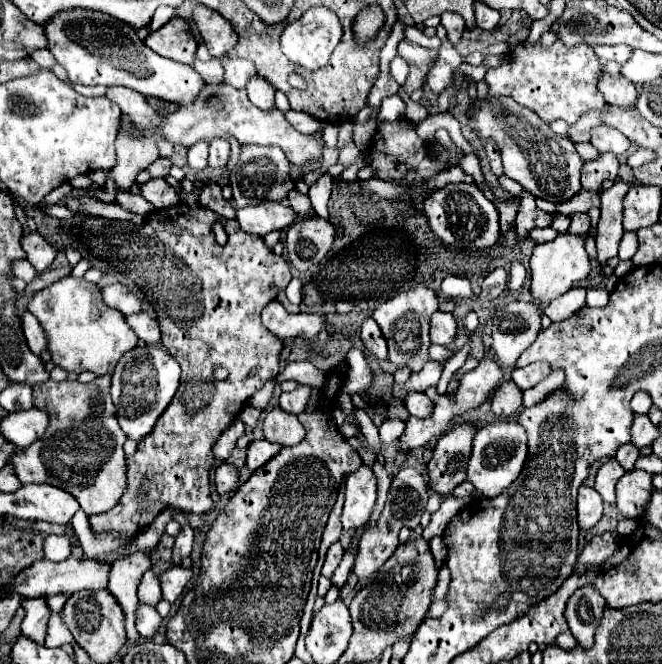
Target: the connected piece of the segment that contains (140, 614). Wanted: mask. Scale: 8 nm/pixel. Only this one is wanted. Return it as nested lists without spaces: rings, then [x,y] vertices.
[[[138,603],[138,609],[136,609],[134,615],[136,615],[136,629],[138,629],[138,633],[144,639],[152,639],[154,633],[158,631],[160,623],[162,623],[162,617],[158,615],[158,611],[152,605]]]

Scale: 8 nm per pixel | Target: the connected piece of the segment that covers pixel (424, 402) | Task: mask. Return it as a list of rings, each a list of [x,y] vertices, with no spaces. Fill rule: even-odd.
[[[408,393],[404,397],[404,405],[414,417],[430,417],[430,411],[434,407],[432,401],[424,393]]]

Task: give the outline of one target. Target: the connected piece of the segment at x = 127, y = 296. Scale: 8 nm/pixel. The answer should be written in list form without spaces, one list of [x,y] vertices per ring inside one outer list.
[[[114,283],[114,285],[108,285],[102,289],[102,299],[108,307],[124,313],[124,315],[132,315],[132,313],[140,313],[142,311],[142,305],[136,297],[132,297],[132,293],[120,285],[120,283]]]

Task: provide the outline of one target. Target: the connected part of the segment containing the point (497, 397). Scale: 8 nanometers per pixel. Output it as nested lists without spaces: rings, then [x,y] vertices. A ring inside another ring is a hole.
[[[502,383],[492,395],[492,413],[496,417],[510,417],[522,409],[522,391],[512,383]]]

